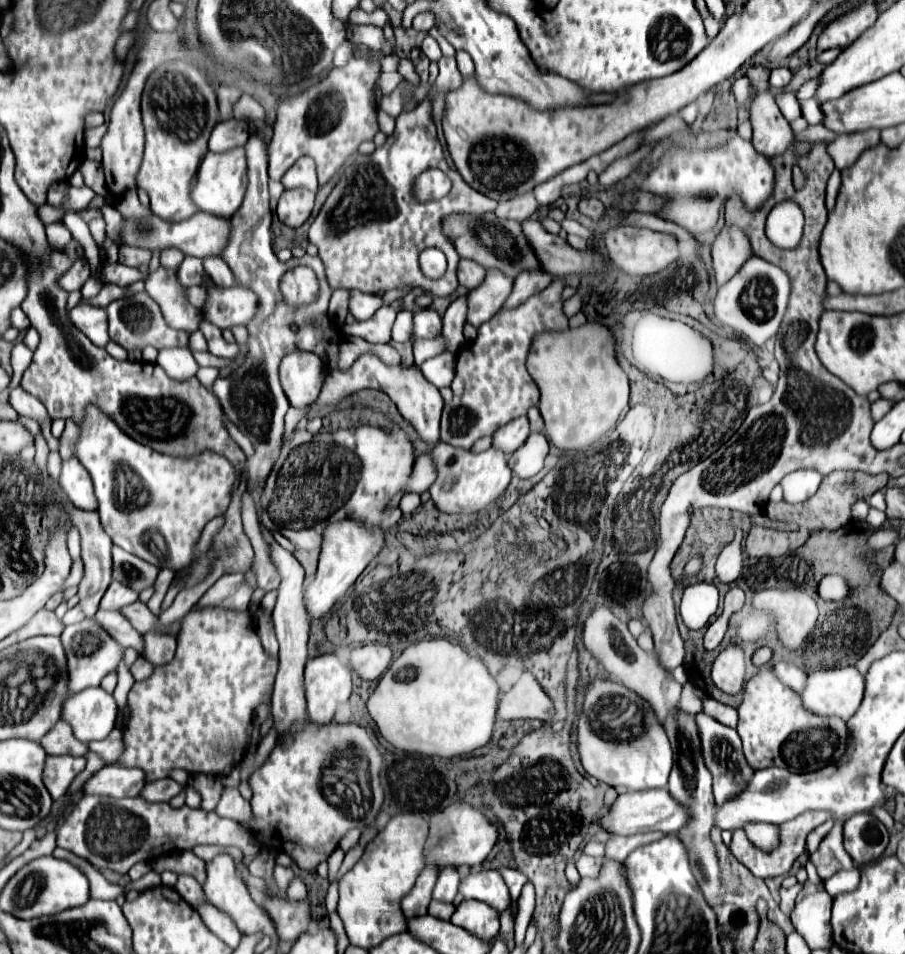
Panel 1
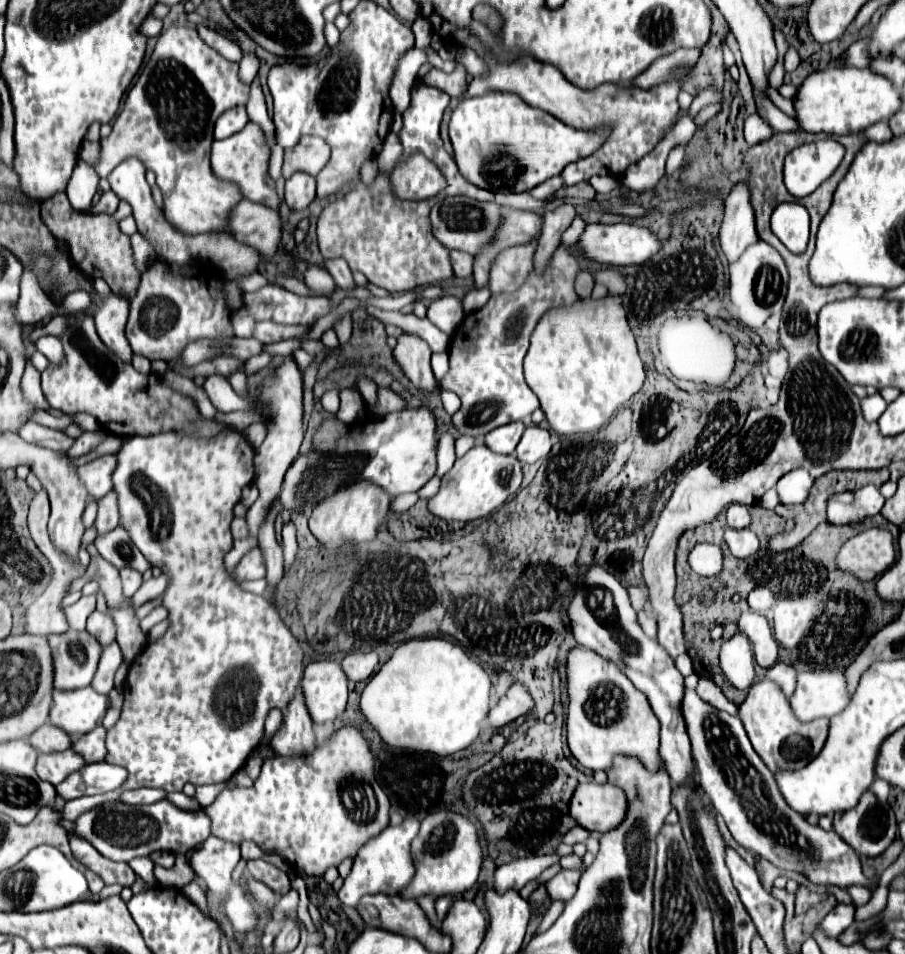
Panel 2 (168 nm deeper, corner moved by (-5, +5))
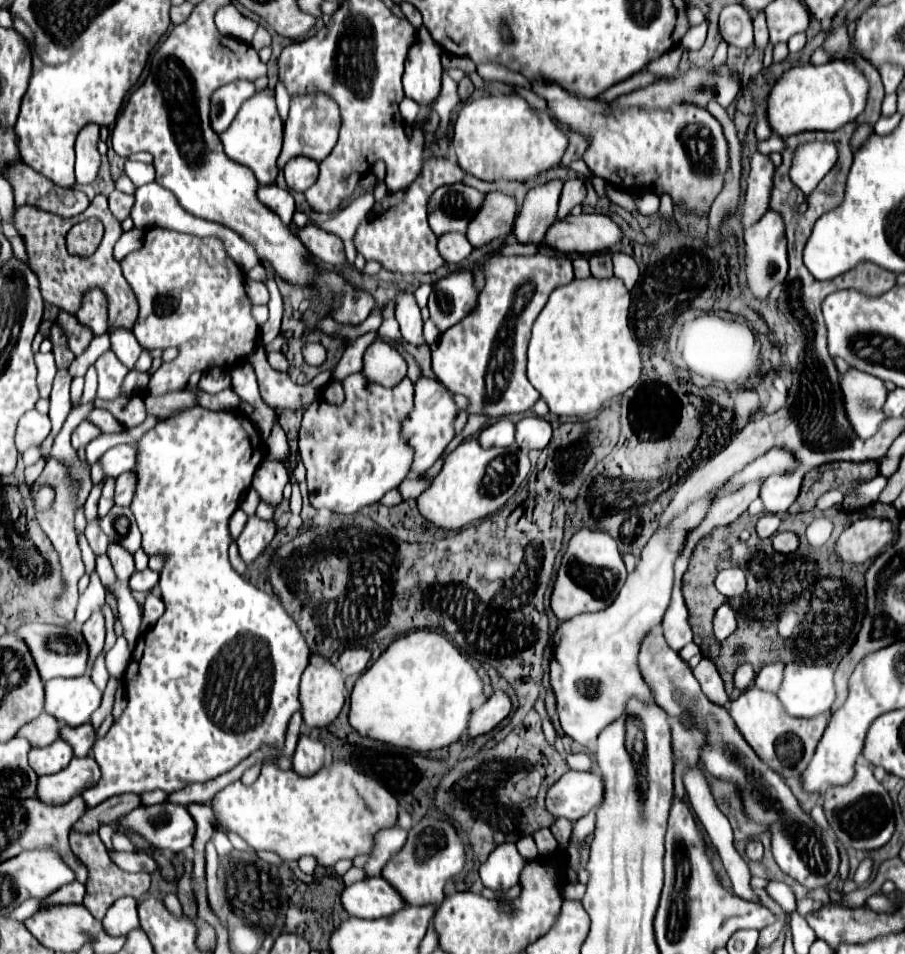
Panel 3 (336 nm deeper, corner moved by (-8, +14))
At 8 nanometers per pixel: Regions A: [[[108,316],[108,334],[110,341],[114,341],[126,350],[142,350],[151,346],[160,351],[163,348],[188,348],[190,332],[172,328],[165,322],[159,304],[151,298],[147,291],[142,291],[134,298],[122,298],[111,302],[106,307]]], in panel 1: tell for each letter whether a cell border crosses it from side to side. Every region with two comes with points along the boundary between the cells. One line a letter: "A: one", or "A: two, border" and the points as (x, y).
A: one

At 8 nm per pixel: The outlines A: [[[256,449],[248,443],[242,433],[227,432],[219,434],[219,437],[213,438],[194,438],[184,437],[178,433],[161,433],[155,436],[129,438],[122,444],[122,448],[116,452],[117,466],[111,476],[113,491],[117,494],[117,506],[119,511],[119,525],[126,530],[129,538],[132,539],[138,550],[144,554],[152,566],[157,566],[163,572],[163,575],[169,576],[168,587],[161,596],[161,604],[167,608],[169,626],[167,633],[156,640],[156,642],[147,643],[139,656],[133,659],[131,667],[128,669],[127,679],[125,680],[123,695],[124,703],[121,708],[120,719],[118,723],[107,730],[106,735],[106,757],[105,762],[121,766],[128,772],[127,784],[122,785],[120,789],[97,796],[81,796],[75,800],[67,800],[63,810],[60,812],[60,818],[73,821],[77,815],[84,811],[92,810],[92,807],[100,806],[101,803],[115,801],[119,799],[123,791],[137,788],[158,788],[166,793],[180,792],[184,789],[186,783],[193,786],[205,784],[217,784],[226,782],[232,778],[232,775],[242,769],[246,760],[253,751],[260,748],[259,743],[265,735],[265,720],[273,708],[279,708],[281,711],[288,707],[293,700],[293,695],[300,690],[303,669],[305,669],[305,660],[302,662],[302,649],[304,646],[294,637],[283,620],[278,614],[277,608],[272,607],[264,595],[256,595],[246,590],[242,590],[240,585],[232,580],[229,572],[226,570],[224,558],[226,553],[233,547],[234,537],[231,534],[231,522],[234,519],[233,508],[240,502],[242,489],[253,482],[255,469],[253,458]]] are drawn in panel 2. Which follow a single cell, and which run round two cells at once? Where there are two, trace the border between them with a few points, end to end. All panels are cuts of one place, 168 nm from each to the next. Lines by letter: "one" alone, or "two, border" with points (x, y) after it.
A: one

